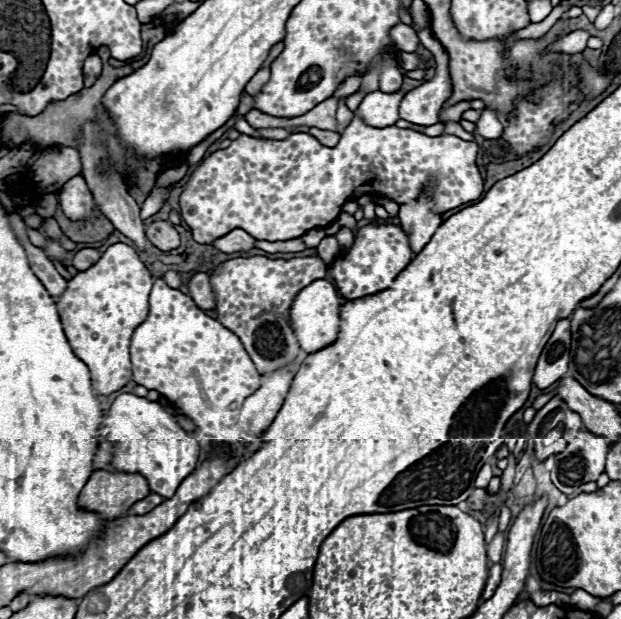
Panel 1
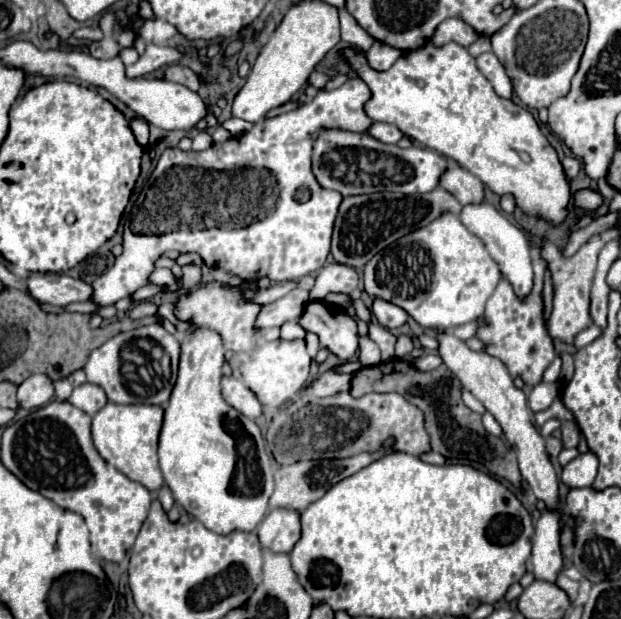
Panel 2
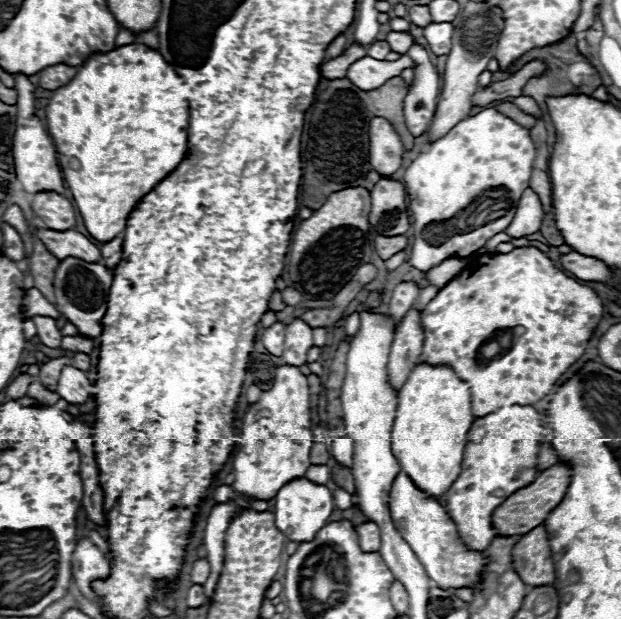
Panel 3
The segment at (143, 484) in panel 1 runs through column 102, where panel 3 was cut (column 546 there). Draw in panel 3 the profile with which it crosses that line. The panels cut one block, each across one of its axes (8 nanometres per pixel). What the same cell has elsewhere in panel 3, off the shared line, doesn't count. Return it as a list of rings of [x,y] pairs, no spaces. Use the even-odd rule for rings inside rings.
[[[558,462],[554,466],[550,466],[548,470],[540,472],[540,476],[528,484],[526,488],[520,488],[516,494],[508,496],[504,504],[500,504],[494,514],[492,514],[492,524],[494,528],[498,530],[500,536],[522,536],[526,532],[530,532],[532,528],[540,526],[546,516],[562,502],[566,490],[568,490],[568,484],[570,484],[570,466],[564,464],[564,462]]]

